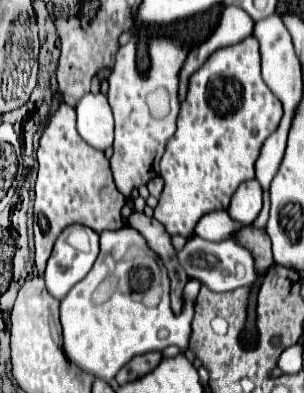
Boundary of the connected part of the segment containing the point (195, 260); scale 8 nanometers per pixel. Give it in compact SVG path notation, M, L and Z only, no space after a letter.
M176 235L176 237L172 237L172 243L174 243L174 247L178 251L186 245L178 253L180 265L184 267L188 277L198 279L200 283L208 285L212 291L222 293L222 291L232 291L232 289L238 289L238 287L246 287L246 285L252 285L256 281L256 277L258 277L252 253L244 245L240 245L236 239L226 239L226 241L214 243L214 241L206 241L206 239L200 239L200 237L194 235L186 243L184 237Z

